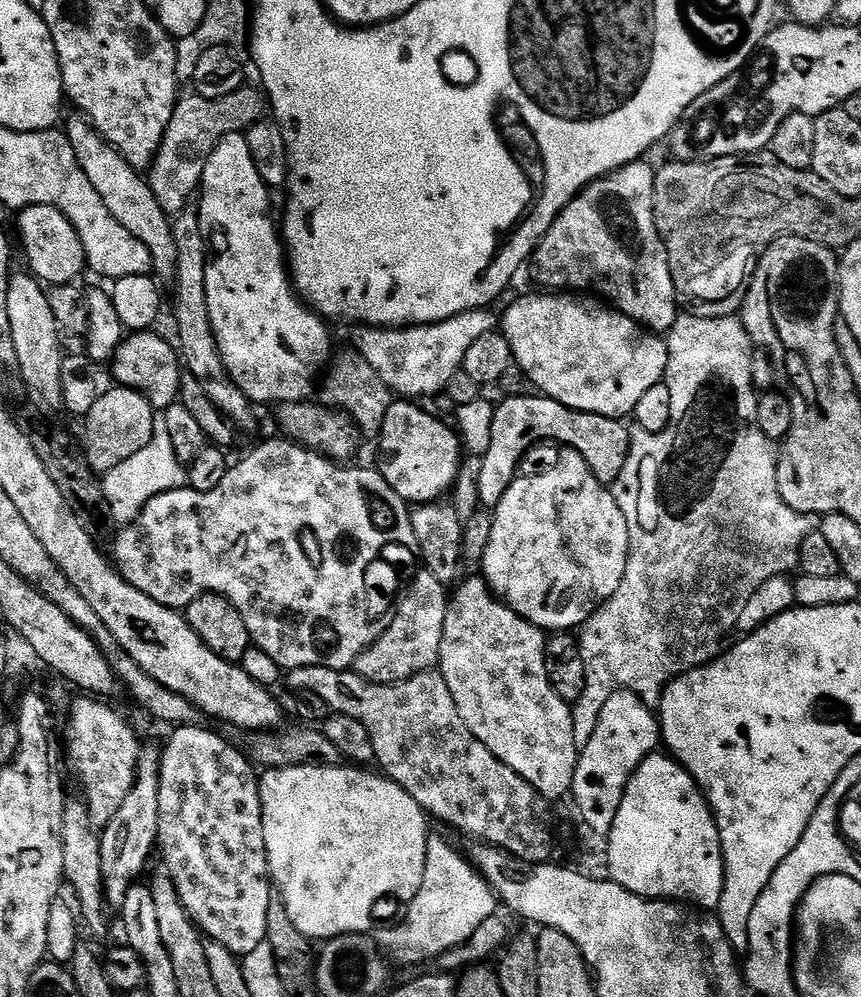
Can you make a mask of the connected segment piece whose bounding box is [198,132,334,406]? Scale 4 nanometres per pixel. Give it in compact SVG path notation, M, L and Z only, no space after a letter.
M231 132L218 142L218 146L212 151L210 158L204 162L204 174L200 181L199 191L200 208L198 207L198 215L200 224L210 233L210 248L214 253L206 266L206 306L210 310L210 322L214 330L214 338L218 342L224 371L239 386L242 394L246 394L246 398L252 401L253 405L273 404L273 406L279 406L281 404L303 404L311 401L317 395L317 381L325 375L325 371L334 356L332 332L328 329L331 327L296 295L296 289L292 286L286 263L286 249L282 243L282 232L278 227L277 217L276 220L272 217L272 200L268 197L270 189L265 184L262 174L258 174L258 166L254 166L254 158L250 154L250 142L244 132Z

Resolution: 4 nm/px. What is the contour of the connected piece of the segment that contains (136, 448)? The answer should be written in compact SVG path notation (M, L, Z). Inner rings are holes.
M115 387L97 397L84 420L87 432L84 453L88 465L97 474L108 472L132 458L149 444L155 428L156 410L144 394L135 388Z

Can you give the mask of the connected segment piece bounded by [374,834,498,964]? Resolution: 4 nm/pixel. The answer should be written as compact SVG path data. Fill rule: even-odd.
M429 835L428 849L426 850L426 874L422 878L422 890L406 906L408 912L401 924L393 928L384 928L375 933L374 939L380 946L389 961L397 960L400 964L424 964L434 962L454 947L462 946L468 938L478 930L482 922L491 916L497 915L498 901L492 887L480 876L479 870L472 864L467 855L464 856L444 836Z

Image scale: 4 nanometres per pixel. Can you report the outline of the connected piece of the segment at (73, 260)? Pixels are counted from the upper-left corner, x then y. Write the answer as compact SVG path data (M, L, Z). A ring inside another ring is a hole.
M30 206L19 213L20 240L28 255L31 275L48 286L71 284L86 272L84 247L74 226L54 206Z

